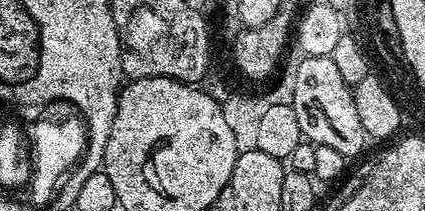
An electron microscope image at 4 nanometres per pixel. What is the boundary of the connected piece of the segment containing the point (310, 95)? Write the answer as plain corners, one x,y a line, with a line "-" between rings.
307,55
301,60
303,63
294,71
294,96
292,102
296,109
296,118
300,120
303,140
315,145
328,145
328,149
336,149
336,153
344,153
348,157
354,157
365,149
368,144
368,136
364,124
356,114
356,101
351,84
340,77
336,69
336,61
332,61
328,55

